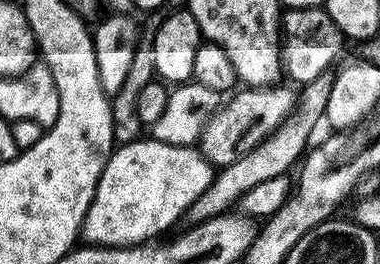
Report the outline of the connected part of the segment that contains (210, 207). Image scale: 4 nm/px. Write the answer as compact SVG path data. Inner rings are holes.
M326 72L318 75L318 79L307 82L303 86L304 91L299 92L296 108L289 113L287 120L280 129L272 135L271 139L256 145L254 149L244 153L238 160L225 164L221 168L223 170L221 172L219 170L215 174L212 185L188 209L187 218L191 218L191 222L199 223L211 217L223 216L229 210L227 208L231 204L233 206L245 191L256 187L263 180L280 177L289 172L288 169L294 161L296 159L298 161L309 148L308 136L311 135L312 128L324 117L332 79L333 74Z

